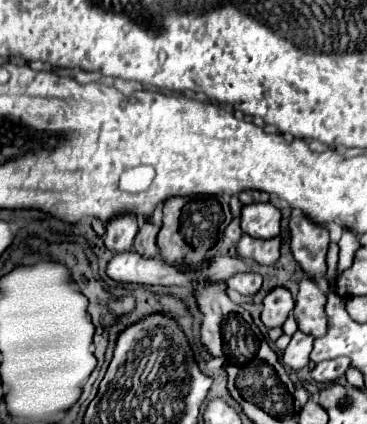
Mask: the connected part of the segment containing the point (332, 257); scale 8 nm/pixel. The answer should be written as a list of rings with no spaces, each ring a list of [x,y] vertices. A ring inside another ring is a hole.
[[[331,242],[329,244],[327,257],[326,257],[328,269],[325,275],[325,279],[328,282],[332,281],[336,276],[338,257],[339,257],[339,247],[337,243]]]

